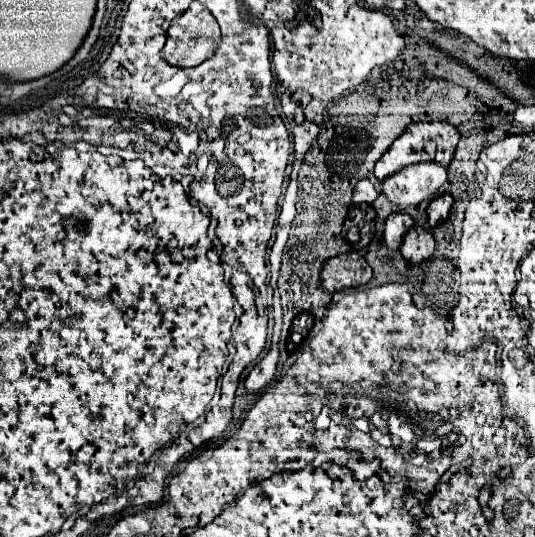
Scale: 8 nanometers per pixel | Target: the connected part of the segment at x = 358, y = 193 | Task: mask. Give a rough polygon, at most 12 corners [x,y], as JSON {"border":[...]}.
{"border":[[367,179],[355,185],[353,203],[371,205],[377,199]]}

